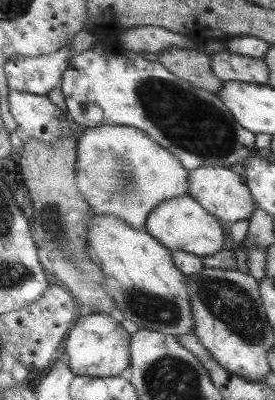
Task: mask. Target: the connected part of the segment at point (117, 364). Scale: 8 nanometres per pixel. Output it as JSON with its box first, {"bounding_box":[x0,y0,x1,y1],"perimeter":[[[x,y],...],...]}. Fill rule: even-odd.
{"bounding_box":[64,314,132,377],"perimeter":[[[108,314],[85,315],[76,322],[65,342],[64,357],[76,376],[115,377],[127,375],[131,366],[132,334]]]}

